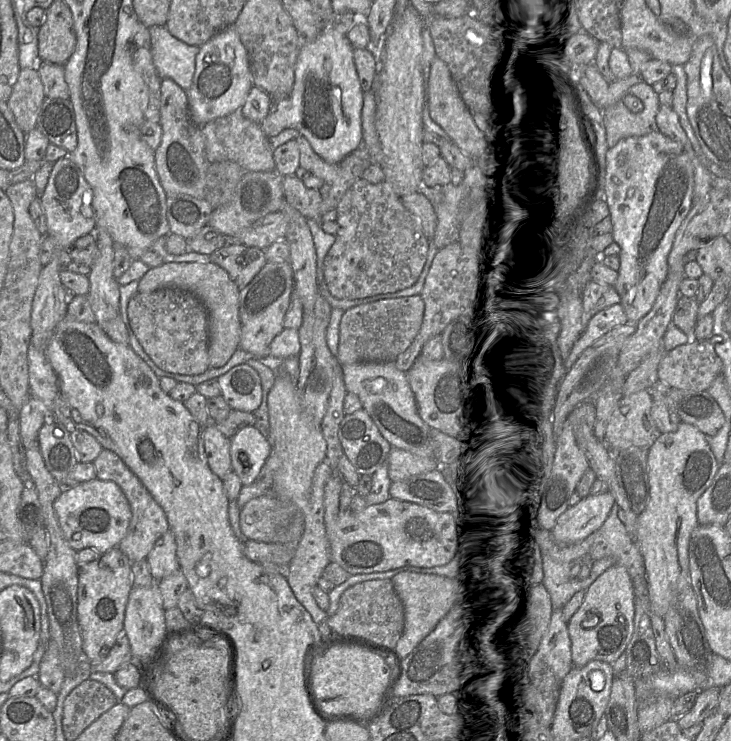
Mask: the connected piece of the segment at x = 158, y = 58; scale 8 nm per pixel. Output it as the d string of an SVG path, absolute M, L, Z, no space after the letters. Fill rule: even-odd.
M164 26L151 27L149 33L152 60L159 76L174 80L187 91L192 85L199 46L182 42Z

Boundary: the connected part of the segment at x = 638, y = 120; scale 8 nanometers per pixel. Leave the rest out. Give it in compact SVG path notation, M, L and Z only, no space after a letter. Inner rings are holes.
M642 81L630 87L627 93L641 100L643 110L632 113L623 102L618 101L601 111L609 148L614 147L623 138L644 136L658 131L656 115L660 104L653 87Z

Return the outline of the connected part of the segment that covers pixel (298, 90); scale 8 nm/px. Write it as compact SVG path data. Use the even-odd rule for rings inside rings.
M336 21L326 26L315 40L303 41L294 68L295 78L290 96L275 103L272 100L272 110L259 124L268 139L285 129L296 129L310 142L313 150L329 163L342 161L362 144L361 113L364 92L355 68L353 51L347 35L337 29Z

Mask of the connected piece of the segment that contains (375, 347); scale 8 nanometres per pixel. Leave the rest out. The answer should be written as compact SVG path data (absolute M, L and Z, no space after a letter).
M419 295L378 300L355 306L343 314L337 360L341 365L395 362L420 331L425 304Z

